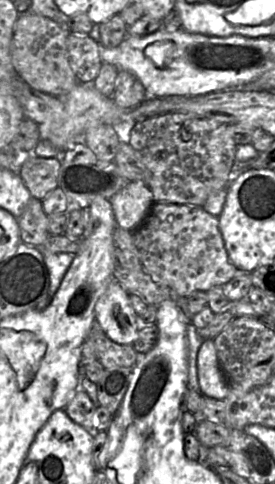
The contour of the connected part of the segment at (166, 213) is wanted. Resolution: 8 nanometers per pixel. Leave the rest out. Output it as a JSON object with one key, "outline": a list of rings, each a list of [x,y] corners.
{"outline":[[[168,202],[154,203],[143,223],[133,231],[143,268],[152,279],[171,287],[179,296],[196,291],[208,291],[229,282],[239,271],[230,261],[219,228],[219,217],[208,213],[202,206]]]}

